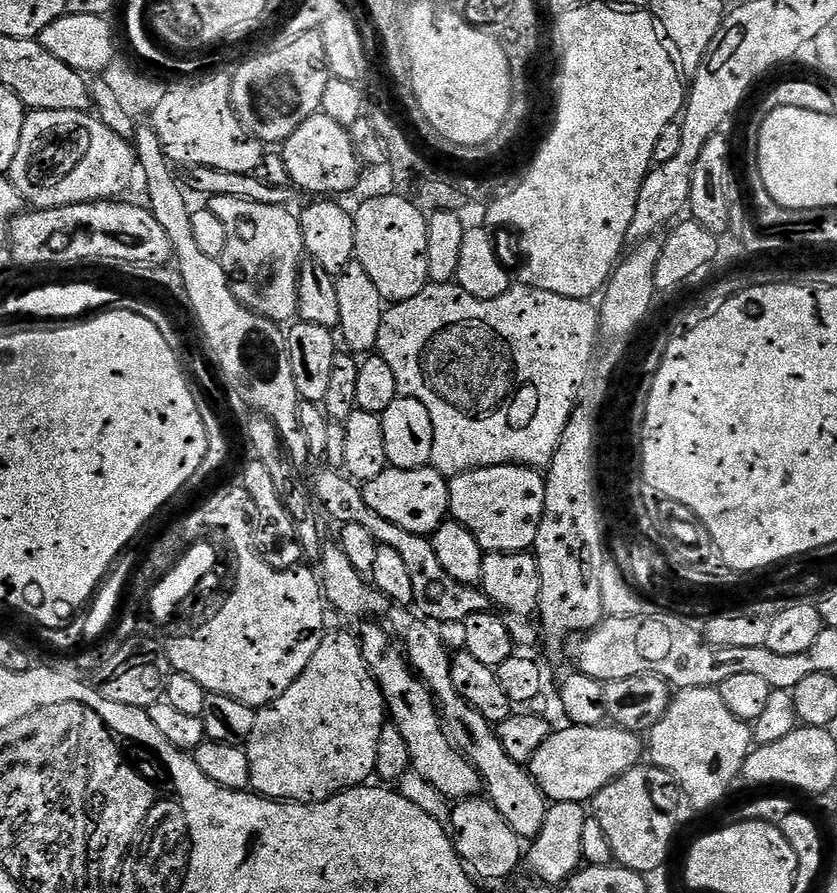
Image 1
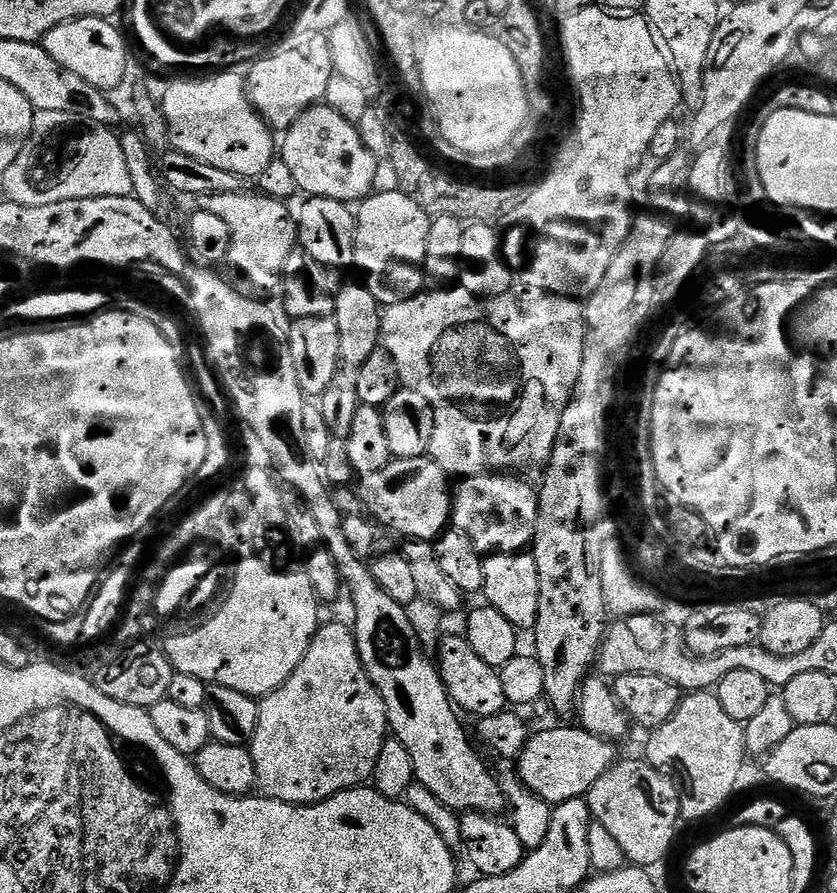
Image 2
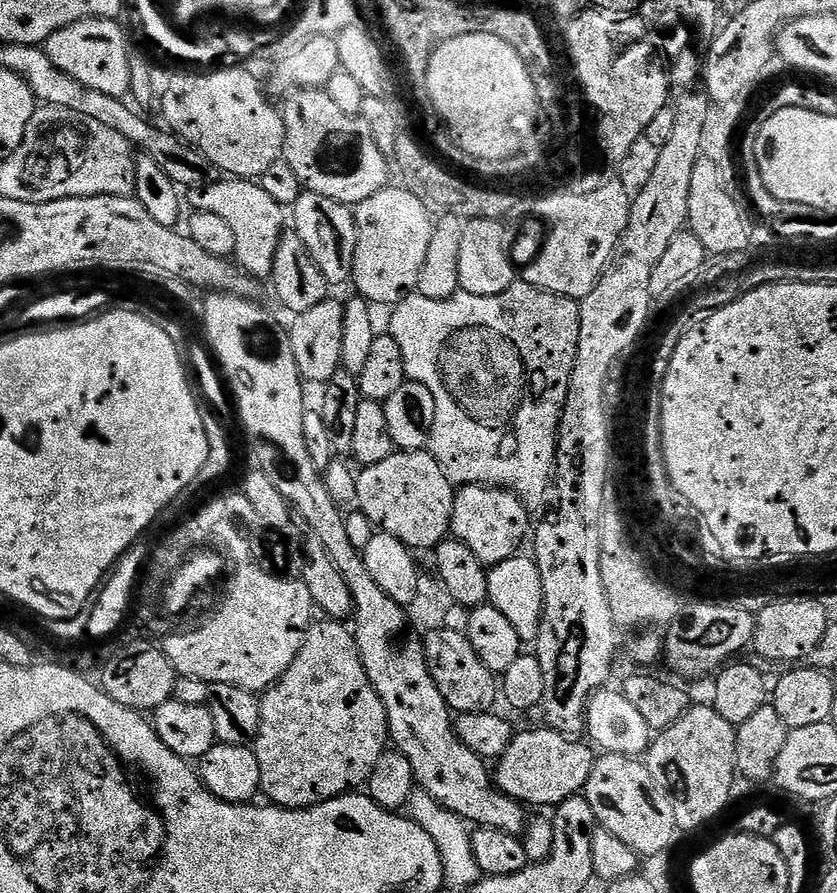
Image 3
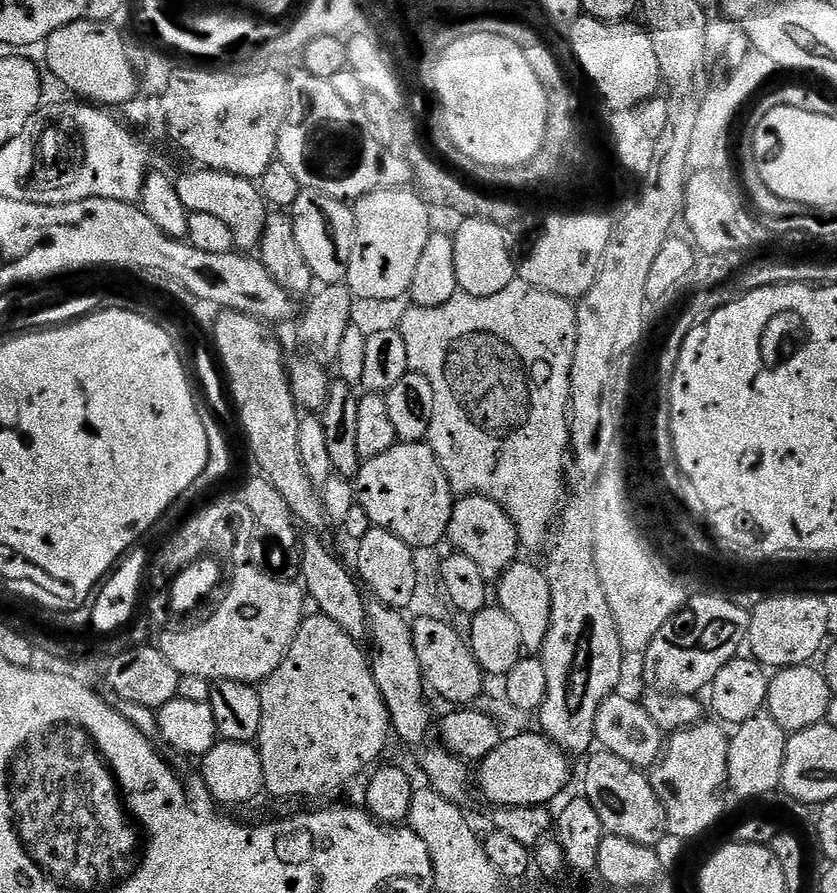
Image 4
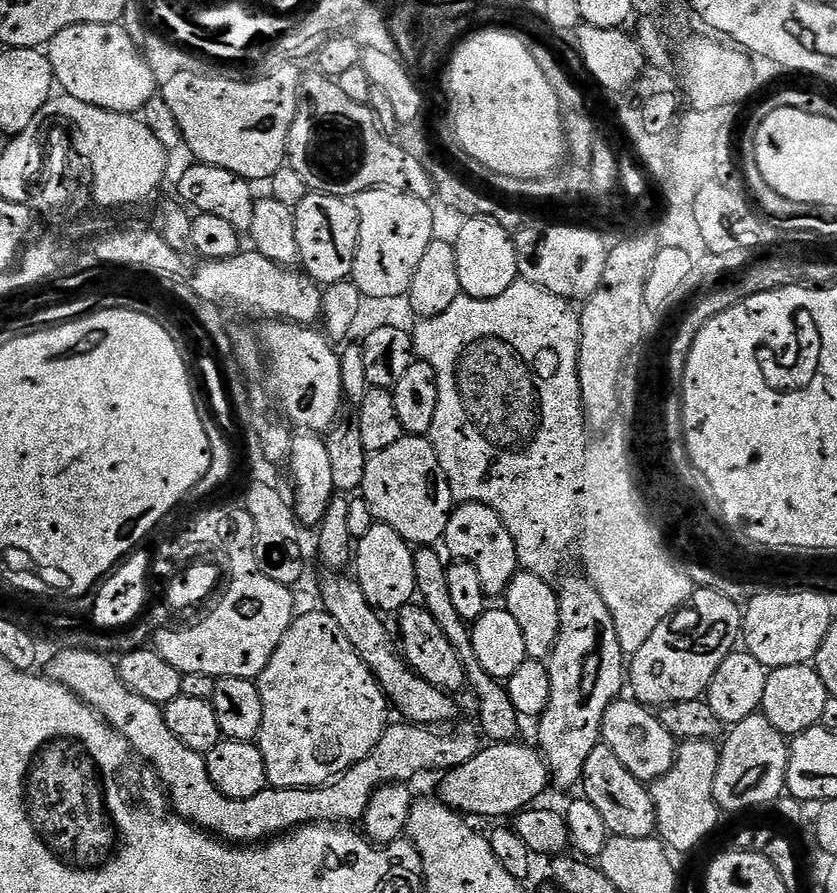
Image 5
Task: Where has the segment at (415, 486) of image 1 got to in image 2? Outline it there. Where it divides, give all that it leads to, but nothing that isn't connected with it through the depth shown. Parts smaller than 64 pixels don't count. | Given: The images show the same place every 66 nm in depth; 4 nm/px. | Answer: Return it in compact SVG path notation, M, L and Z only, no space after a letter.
M431 455L401 460L393 458L389 464L382 466L382 470L359 477L358 483L363 511L381 529L389 528L404 540L435 542L449 527L454 488L448 473L434 463Z

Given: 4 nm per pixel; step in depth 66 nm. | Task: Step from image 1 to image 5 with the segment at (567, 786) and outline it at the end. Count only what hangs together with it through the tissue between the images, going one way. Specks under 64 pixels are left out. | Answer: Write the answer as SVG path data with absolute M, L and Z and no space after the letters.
M492 742L462 766L449 768L443 773L438 799L465 817L515 817L525 808L535 805L544 791L549 791L548 764L535 747L527 748L521 742Z

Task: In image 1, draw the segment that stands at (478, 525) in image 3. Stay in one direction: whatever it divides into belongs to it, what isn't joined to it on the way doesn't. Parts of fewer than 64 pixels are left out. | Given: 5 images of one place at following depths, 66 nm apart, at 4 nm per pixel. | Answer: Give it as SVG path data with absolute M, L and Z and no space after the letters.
M499 464L489 468L471 468L468 472L460 472L457 476L448 480L448 511L451 519L456 520L462 526L466 526L466 530L470 530L470 534L474 534L474 538L478 538L478 546L482 546L485 554L489 552L528 552L538 538L538 526L542 522L542 510L545 506L546 486L544 485L544 476L537 469L529 468L527 464Z

